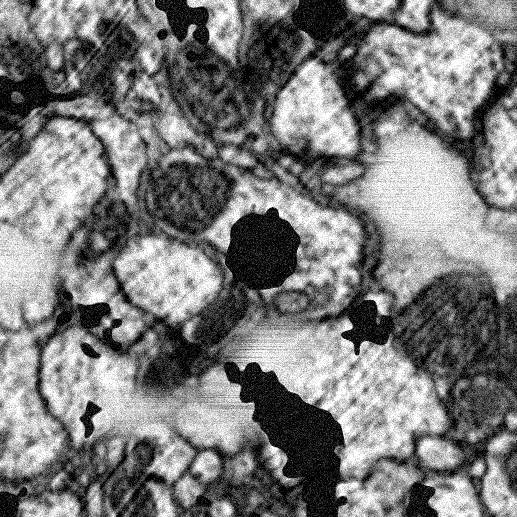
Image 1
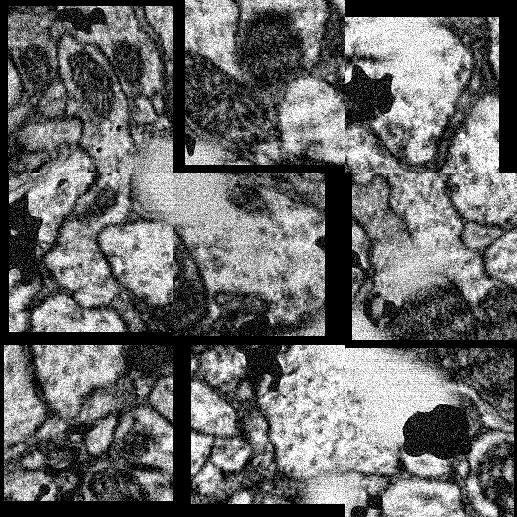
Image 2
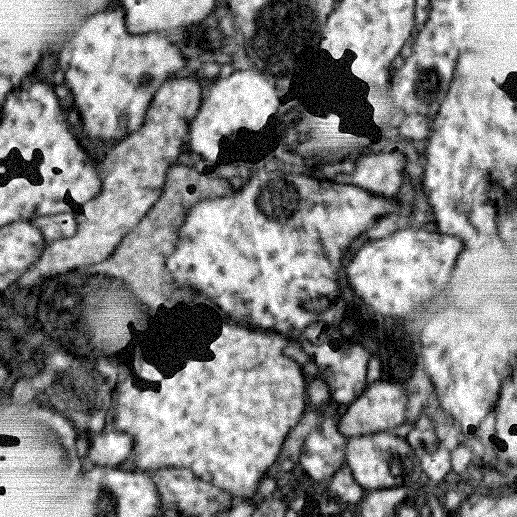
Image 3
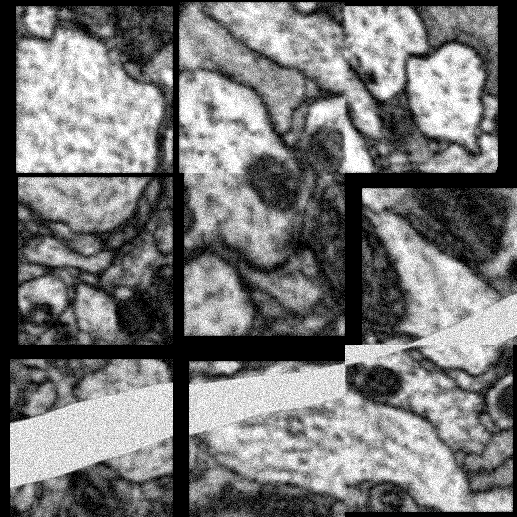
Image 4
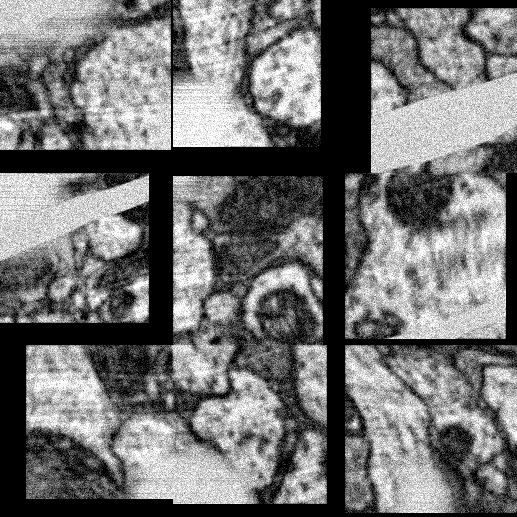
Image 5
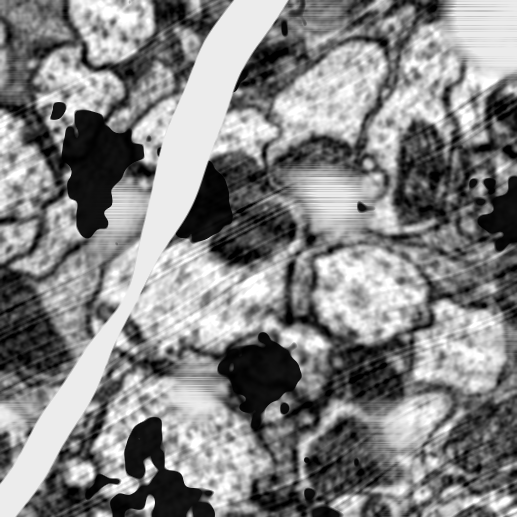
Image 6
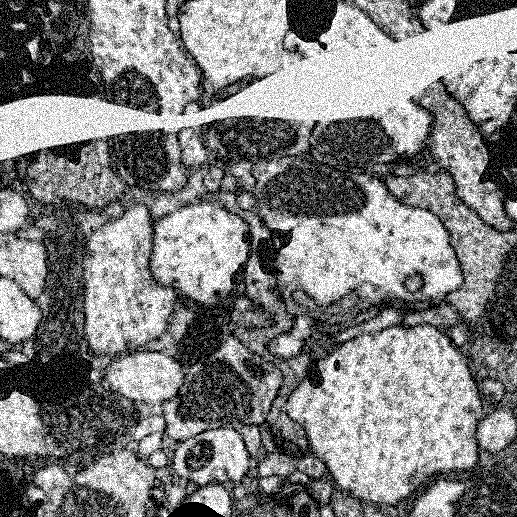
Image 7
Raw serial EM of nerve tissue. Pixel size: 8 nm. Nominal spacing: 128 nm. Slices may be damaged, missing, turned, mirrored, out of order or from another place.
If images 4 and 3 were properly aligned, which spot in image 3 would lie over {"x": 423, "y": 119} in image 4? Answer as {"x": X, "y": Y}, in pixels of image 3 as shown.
{"x": 184, "y": 13}

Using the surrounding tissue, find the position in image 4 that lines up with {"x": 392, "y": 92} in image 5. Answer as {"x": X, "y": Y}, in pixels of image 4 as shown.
{"x": 215, "y": 76}

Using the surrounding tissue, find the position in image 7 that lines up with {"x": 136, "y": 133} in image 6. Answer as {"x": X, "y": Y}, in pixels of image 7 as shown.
{"x": 411, "y": 112}

